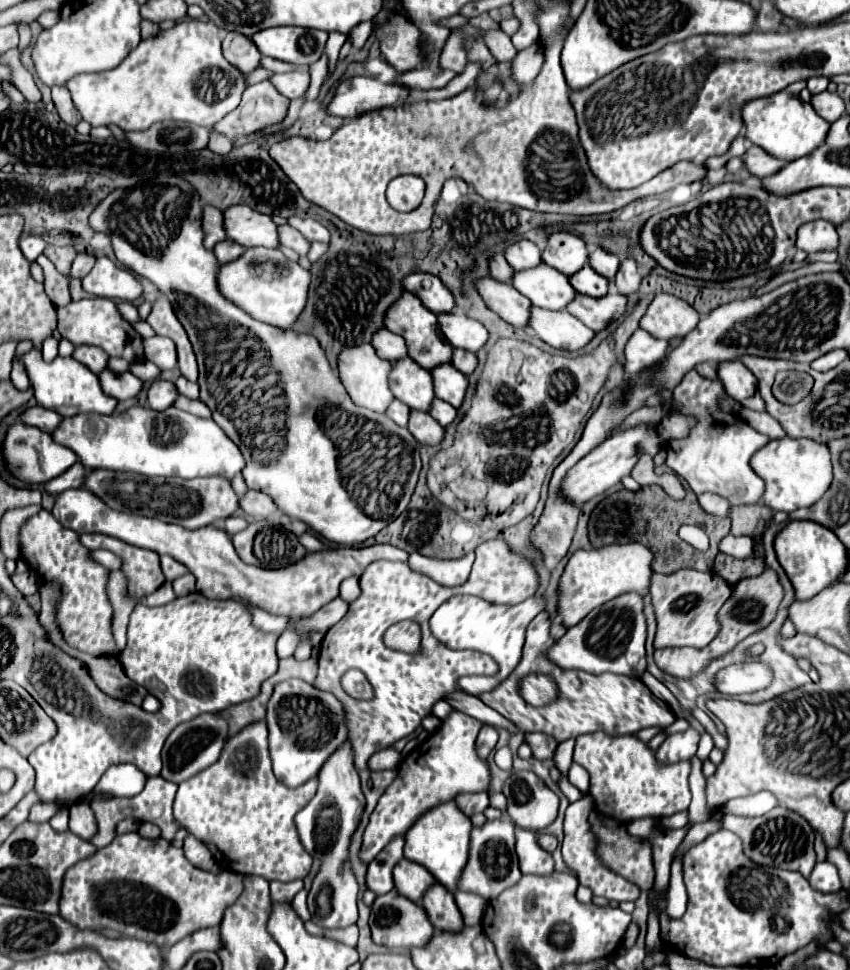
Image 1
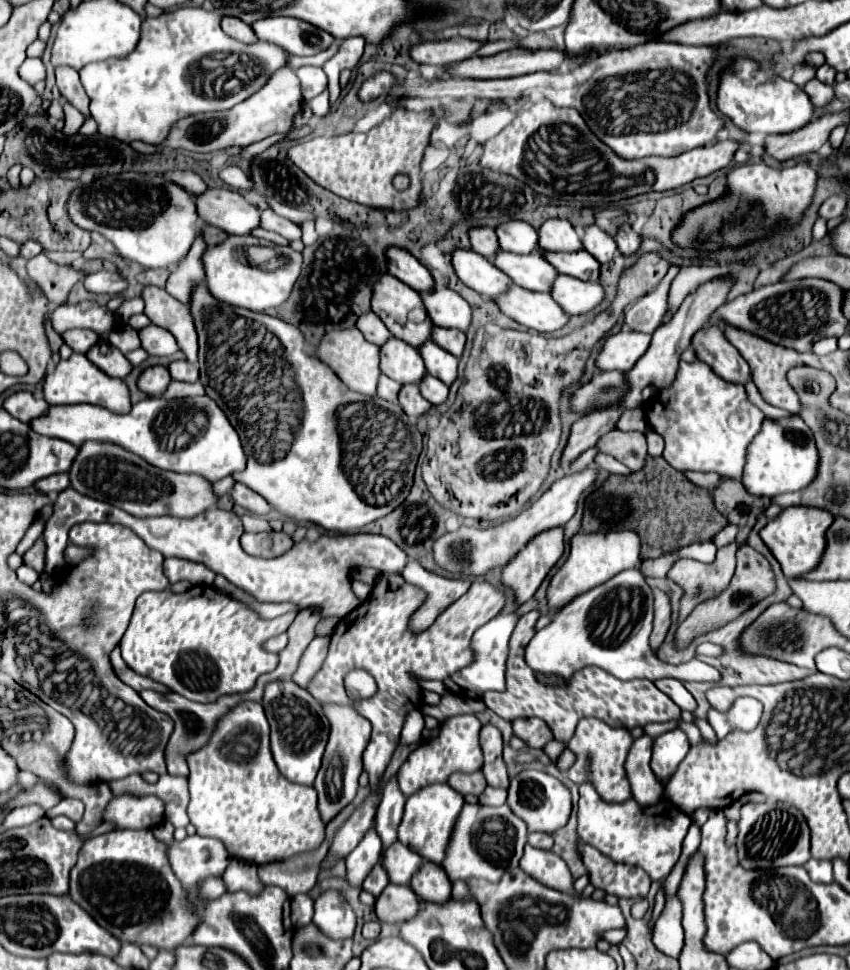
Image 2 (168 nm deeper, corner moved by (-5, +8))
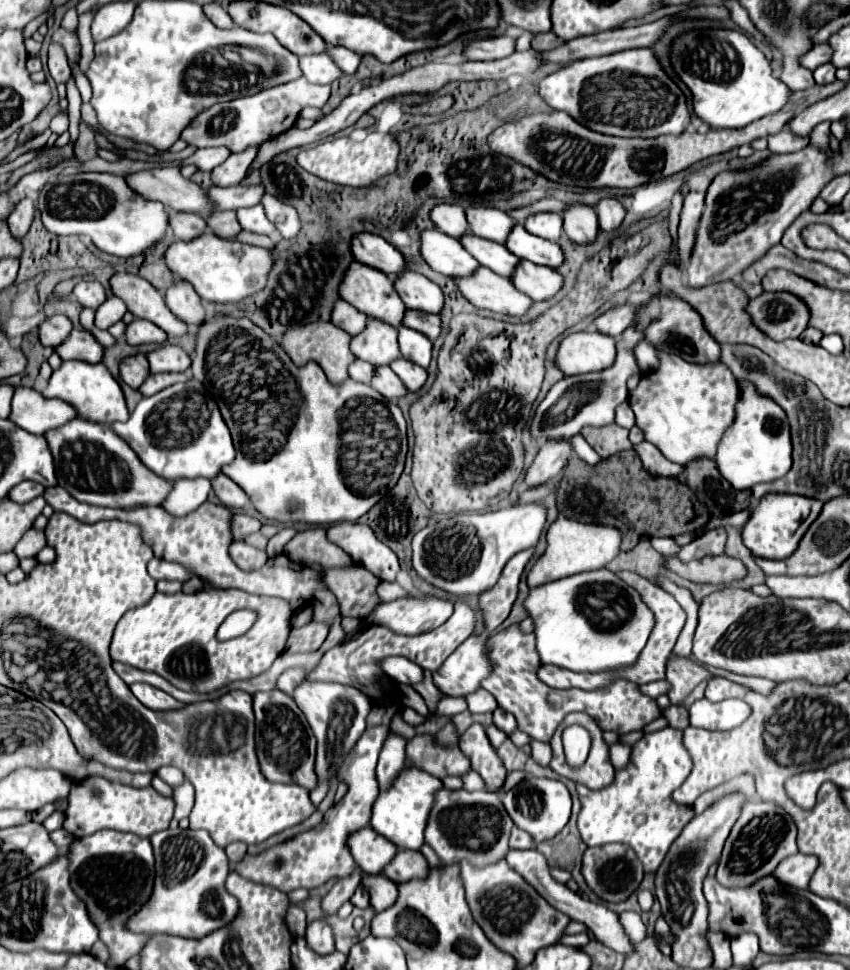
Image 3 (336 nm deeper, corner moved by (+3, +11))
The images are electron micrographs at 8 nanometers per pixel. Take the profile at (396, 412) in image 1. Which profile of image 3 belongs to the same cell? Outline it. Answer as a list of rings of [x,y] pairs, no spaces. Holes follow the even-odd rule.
[[[356,358],[356,360],[348,366],[348,374],[350,374],[350,378],[354,378],[354,380],[358,380],[358,382],[368,384],[368,382],[374,378],[374,366],[368,364],[368,362],[364,362],[364,360],[358,360],[358,358]]]

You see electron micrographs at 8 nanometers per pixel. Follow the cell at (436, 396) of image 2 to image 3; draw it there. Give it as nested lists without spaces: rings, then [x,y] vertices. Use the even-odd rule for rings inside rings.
[[[404,358],[390,362],[390,368],[398,374],[398,378],[404,382],[404,386],[410,392],[416,392],[426,382],[426,370],[420,366],[414,366],[414,362],[408,362]]]

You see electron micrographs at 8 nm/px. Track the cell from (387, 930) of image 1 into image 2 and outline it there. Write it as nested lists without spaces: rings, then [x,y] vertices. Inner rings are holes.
[[[390,883],[376,899],[376,915],[382,923],[406,923],[420,911],[418,895],[406,885]]]

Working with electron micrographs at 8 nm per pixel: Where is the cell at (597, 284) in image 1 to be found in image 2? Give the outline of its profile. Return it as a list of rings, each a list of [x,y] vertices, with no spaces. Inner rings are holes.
[[[586,251],[578,253],[544,253],[544,257],[564,275],[582,279],[582,281],[598,281],[600,279],[600,263],[590,257]]]

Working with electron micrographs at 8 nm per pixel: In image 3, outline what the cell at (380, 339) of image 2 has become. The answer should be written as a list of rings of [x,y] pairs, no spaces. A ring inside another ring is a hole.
[[[336,300],[334,302],[334,310],[332,310],[332,324],[342,328],[344,332],[348,332],[350,336],[360,334],[362,326],[366,326],[366,314],[358,312],[354,306],[350,306],[344,300]]]

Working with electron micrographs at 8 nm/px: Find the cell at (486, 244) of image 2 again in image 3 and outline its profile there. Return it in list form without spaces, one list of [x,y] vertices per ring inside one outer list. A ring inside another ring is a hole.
[[[436,204],[430,210],[430,220],[434,222],[434,228],[452,236],[460,238],[466,234],[466,214],[462,214],[462,208],[456,204]]]

